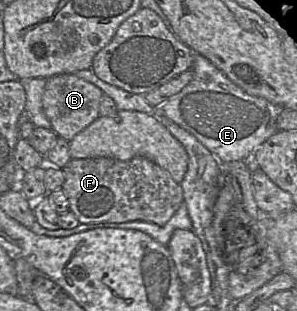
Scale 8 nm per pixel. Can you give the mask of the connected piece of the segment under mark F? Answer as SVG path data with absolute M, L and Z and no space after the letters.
M109 157L71 158L62 169L65 175L62 189L69 200L69 211L71 211L82 224L145 221L163 226L184 201L181 184L174 181L168 171L145 157L135 157L128 161L121 161Z

